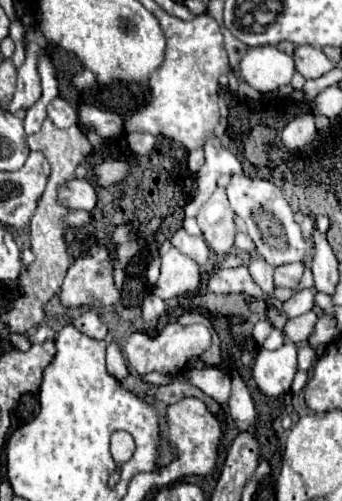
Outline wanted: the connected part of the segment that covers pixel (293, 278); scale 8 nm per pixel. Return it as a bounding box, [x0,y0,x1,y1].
[274,264,304,290]

